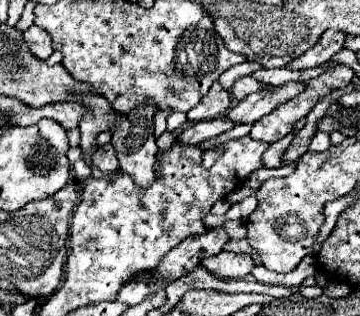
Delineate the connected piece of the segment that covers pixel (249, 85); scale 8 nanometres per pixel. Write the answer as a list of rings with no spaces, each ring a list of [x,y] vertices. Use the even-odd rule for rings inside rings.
[[[241,76],[241,78],[235,80],[235,84],[233,84],[233,88],[231,88],[231,94],[235,96],[235,100],[243,100],[247,94],[257,92],[257,90],[261,90],[261,88],[263,88],[261,82],[253,80],[251,76]]]

